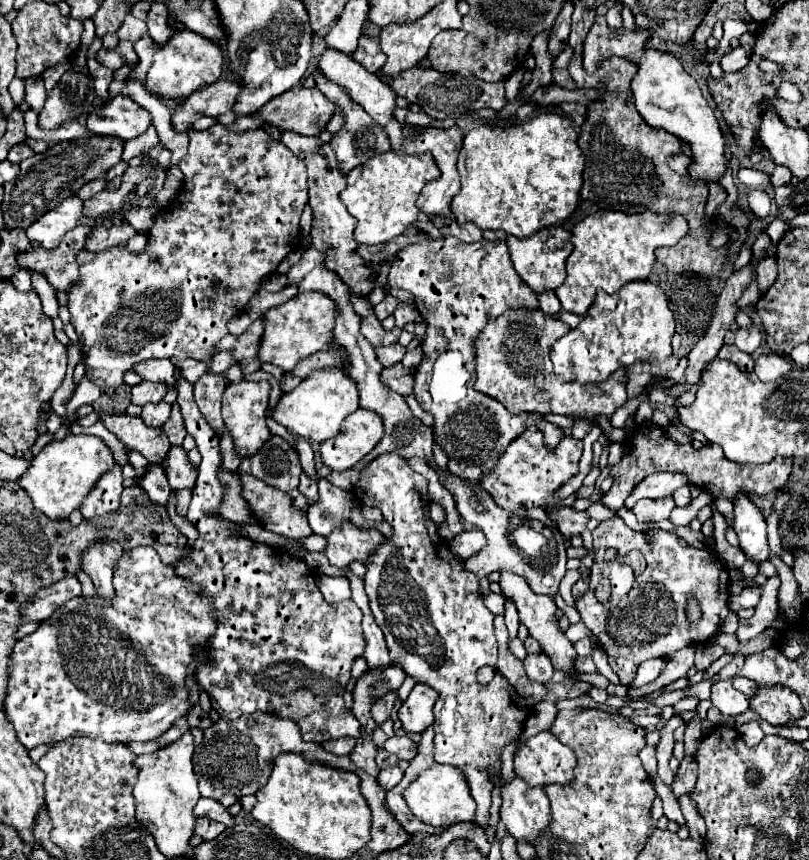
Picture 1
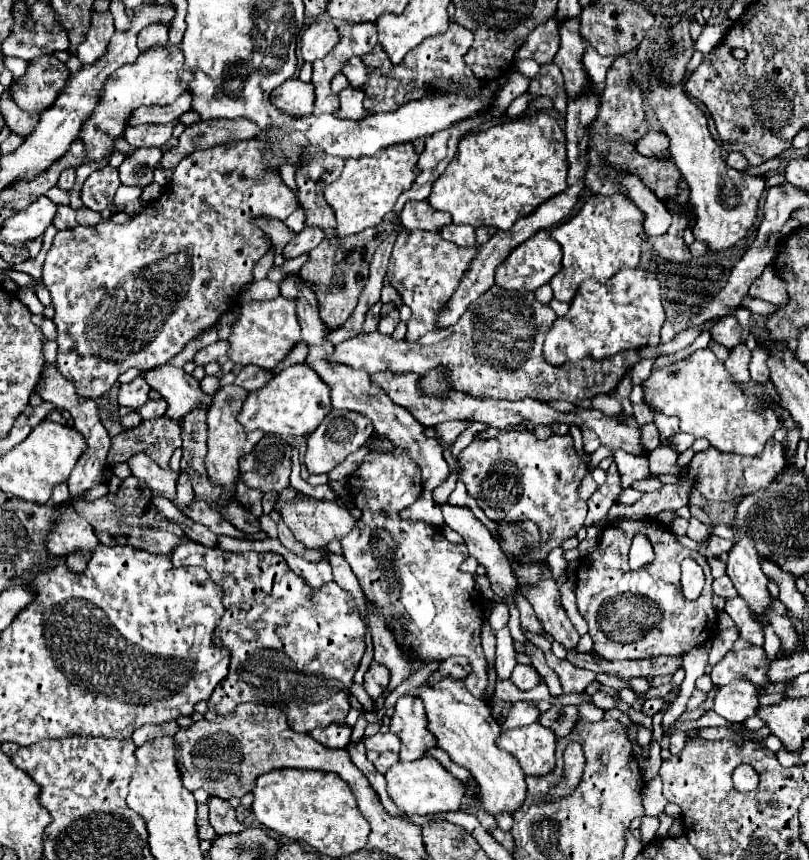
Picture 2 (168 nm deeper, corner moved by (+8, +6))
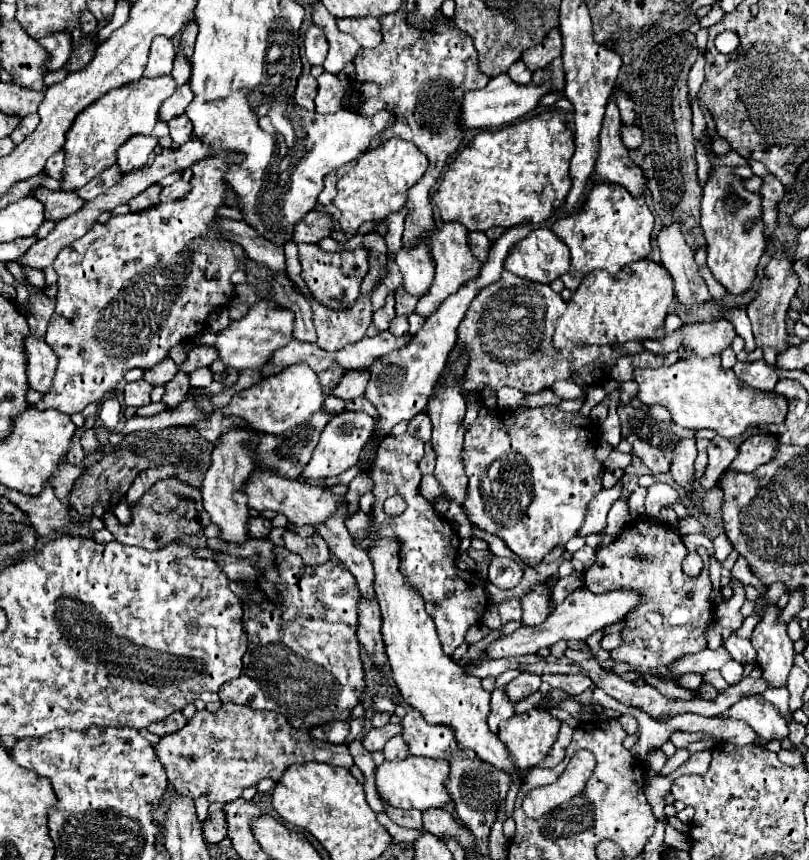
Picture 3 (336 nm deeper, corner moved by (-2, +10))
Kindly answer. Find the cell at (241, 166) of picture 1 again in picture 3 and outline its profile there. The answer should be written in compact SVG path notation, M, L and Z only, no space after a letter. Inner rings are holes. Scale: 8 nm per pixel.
M208 158L208 160L200 160L192 166L192 192L186 198L174 200L174 202L166 202L166 204L158 204L148 208L146 212L136 212L136 214L126 214L126 216L112 216L106 224L94 224L92 230L88 230L88 234L84 234L82 238L78 238L76 242L72 242L72 246L66 246L54 262L54 270L58 274L58 296L56 296L56 310L50 318L48 330L46 330L46 344L54 350L54 354L58 356L58 368L56 368L56 376L52 380L50 390L42 396L42 400L36 404L38 410L60 410L64 414L74 414L74 412L82 412L90 402L100 402L108 392L112 392L118 382L124 378L124 372L132 370L132 368L152 368L158 362L162 362L170 348L200 334L206 326L206 318L208 314L218 308L218 306L228 306L232 296L234 296L234 284L230 282L230 274L234 270L242 270L244 268L244 252L240 250L240 246L218 240L216 234L212 234L212 218L216 218L216 210L224 204L224 192L226 192L226 182L224 182L224 162L218 162L218 158Z

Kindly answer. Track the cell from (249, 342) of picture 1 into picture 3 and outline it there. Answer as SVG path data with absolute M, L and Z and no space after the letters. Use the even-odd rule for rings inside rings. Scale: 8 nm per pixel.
M194 346L194 348L188 352L184 364L178 366L178 370L184 370L186 374L190 374L190 372L194 372L196 368L210 366L214 360L216 360L216 350L214 350L214 348L210 348L210 346Z

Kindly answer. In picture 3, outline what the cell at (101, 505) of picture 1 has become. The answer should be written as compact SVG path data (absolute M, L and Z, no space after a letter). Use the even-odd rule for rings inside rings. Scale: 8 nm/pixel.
M28 334L24 338L24 350L28 358L26 360L28 386L44 394L50 388L56 372L56 354L44 342L42 336L34 336L34 334Z

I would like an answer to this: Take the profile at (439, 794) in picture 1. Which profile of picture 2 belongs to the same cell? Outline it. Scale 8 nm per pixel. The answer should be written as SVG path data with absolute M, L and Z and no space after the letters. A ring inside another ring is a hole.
M420 758L414 762L398 762L384 774L388 794L402 814L438 814L460 810L464 798L464 784L456 780L436 758Z

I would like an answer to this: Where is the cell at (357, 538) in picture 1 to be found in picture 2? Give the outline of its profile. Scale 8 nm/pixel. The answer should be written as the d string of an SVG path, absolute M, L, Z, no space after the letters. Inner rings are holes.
M304 498L304 500L292 500L292 502L280 502L280 500L276 500L274 506L280 510L284 522L292 528L294 536L306 548L312 548L312 550L326 550L332 540L342 540L356 526L356 518L348 512L348 508L338 506L336 502L324 502L324 500L316 500L316 498Z

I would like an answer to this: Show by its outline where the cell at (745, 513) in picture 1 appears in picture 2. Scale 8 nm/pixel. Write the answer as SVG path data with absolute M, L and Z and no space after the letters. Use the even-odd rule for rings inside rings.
M742 532L728 552L726 574L734 582L738 594L748 602L750 610L756 616L762 616L764 608L770 606L770 596L766 588L768 578L760 570L760 556L754 538L748 532Z

